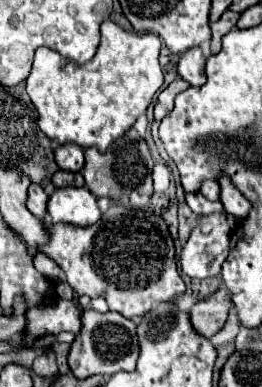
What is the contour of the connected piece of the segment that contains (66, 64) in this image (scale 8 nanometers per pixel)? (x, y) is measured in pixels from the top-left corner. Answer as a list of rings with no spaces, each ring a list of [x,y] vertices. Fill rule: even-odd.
[[[113,21],[101,23],[101,43],[97,47],[97,53],[91,61],[77,65],[57,51],[49,47],[39,47],[35,51],[35,61],[31,75],[27,77],[27,93],[39,113],[39,129],[49,137],[57,139],[61,145],[65,143],[77,143],[81,147],[97,147],[99,151],[107,151],[107,147],[125,135],[125,131],[131,129],[131,125],[137,121],[137,117],[149,107],[155,93],[163,85],[163,71],[159,65],[159,47],[161,39],[153,33],[135,33],[125,31]]]

